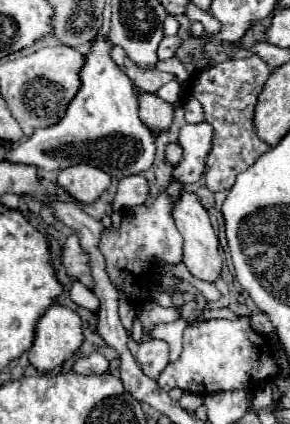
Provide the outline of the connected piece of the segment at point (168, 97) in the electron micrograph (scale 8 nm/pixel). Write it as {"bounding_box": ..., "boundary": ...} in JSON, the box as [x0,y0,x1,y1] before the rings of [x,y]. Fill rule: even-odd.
{"bounding_box":[155,81,181,103],"boundary":[[[169,81],[155,95],[161,97],[163,101],[167,101],[167,103],[177,103],[179,101],[179,93],[181,93],[181,85],[177,81]]]}

